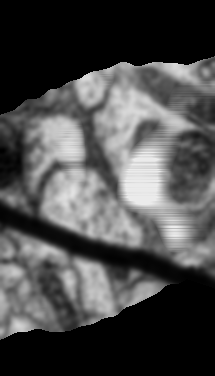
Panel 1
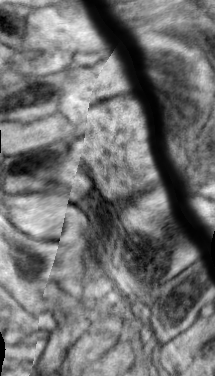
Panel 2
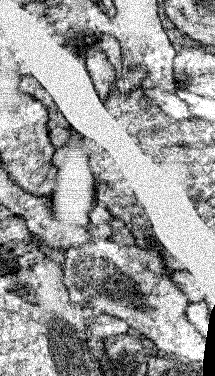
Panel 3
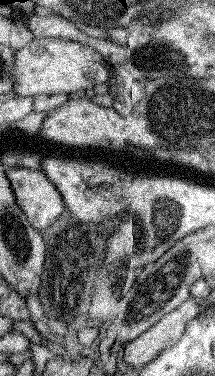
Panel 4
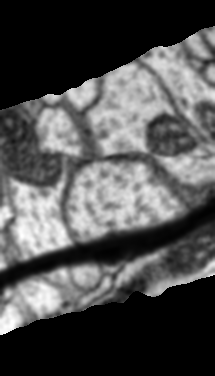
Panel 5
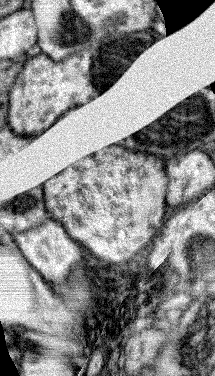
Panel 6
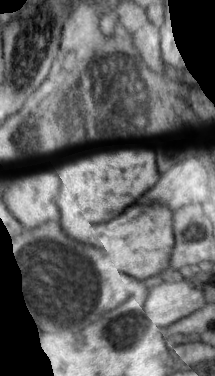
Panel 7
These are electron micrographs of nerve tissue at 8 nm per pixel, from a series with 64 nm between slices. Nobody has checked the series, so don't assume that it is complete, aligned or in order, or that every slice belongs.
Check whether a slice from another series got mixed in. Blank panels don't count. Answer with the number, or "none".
3

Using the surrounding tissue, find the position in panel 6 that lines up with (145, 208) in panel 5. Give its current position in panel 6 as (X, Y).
(125, 222)

